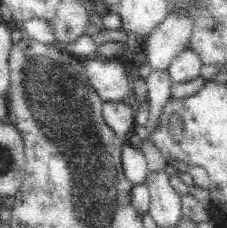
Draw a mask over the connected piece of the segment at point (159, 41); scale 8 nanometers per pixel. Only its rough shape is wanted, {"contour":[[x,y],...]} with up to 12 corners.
{"contour":[[187,16],[166,18],[142,41],[151,71],[186,49]]}

